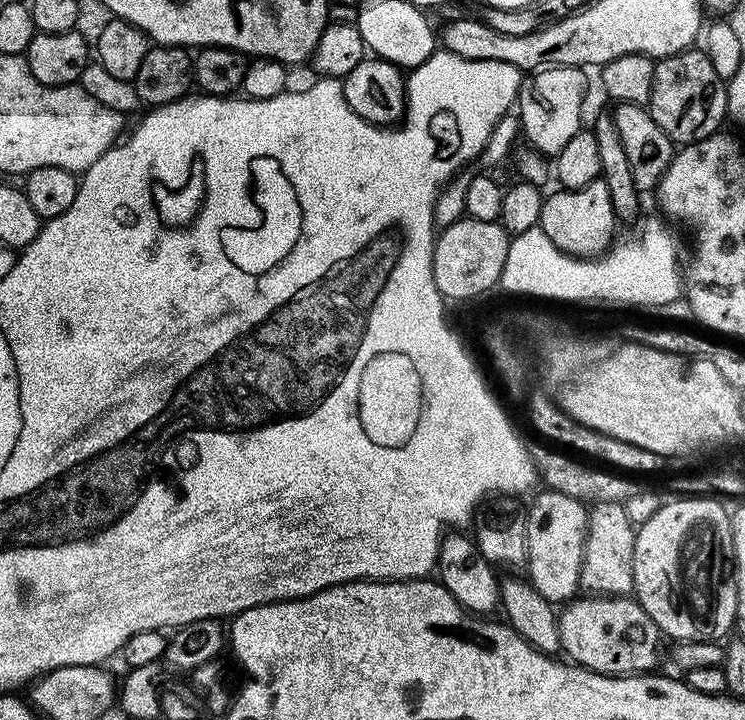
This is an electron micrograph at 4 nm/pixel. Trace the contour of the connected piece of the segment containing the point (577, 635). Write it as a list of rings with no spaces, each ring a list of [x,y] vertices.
[[[596,594],[593,600],[580,600],[576,598],[567,605],[565,612],[559,613],[560,644],[563,653],[568,654],[567,659],[575,662],[582,668],[589,668],[591,672],[606,674],[607,676],[635,676],[648,674],[660,660],[660,640],[662,633],[660,627],[646,614],[639,600],[629,598],[627,595],[601,595]]]

